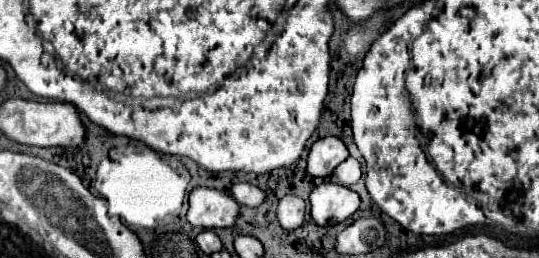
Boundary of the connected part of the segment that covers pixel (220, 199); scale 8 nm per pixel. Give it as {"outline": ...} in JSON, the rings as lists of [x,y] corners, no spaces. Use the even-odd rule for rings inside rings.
{"outline":[[[194,188],[190,192],[188,222],[198,228],[232,228],[240,216],[238,202],[214,188]]]}

